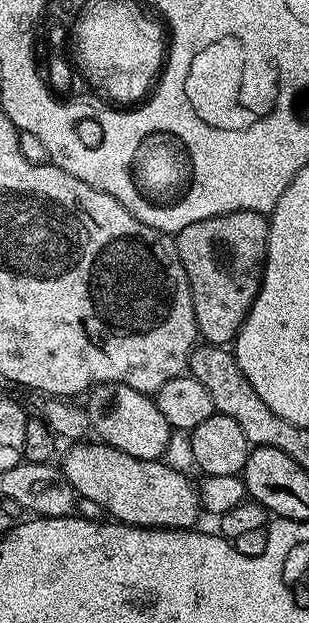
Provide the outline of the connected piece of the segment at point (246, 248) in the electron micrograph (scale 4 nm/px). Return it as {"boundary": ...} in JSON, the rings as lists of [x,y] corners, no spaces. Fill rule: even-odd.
{"boundary":[[[237,211],[208,217],[178,232],[178,256],[190,279],[198,333],[207,344],[233,344],[262,288],[262,269],[266,266],[269,236],[270,224],[260,211]]]}

